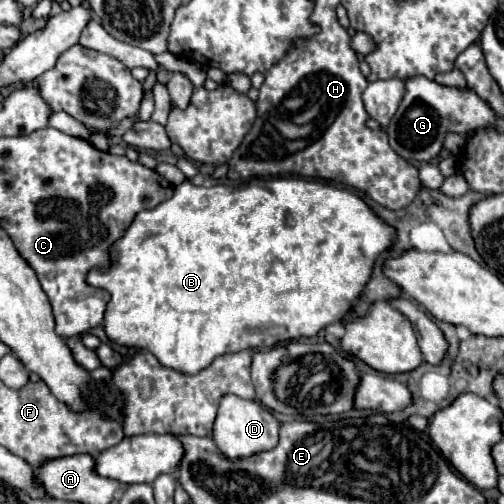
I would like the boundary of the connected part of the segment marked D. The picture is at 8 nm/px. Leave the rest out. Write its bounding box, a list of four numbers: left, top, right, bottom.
[212,394,280,460]

